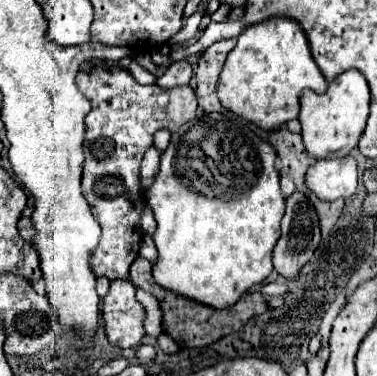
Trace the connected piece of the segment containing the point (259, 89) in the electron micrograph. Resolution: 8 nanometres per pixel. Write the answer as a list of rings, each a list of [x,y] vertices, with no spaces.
[[[276,16],[246,28],[238,36],[238,44],[228,54],[218,80],[218,98],[222,106],[236,116],[260,126],[262,130],[276,130],[298,116],[298,98],[302,90],[310,88],[320,94],[326,86],[328,82],[312,58],[302,26],[292,18]]]

